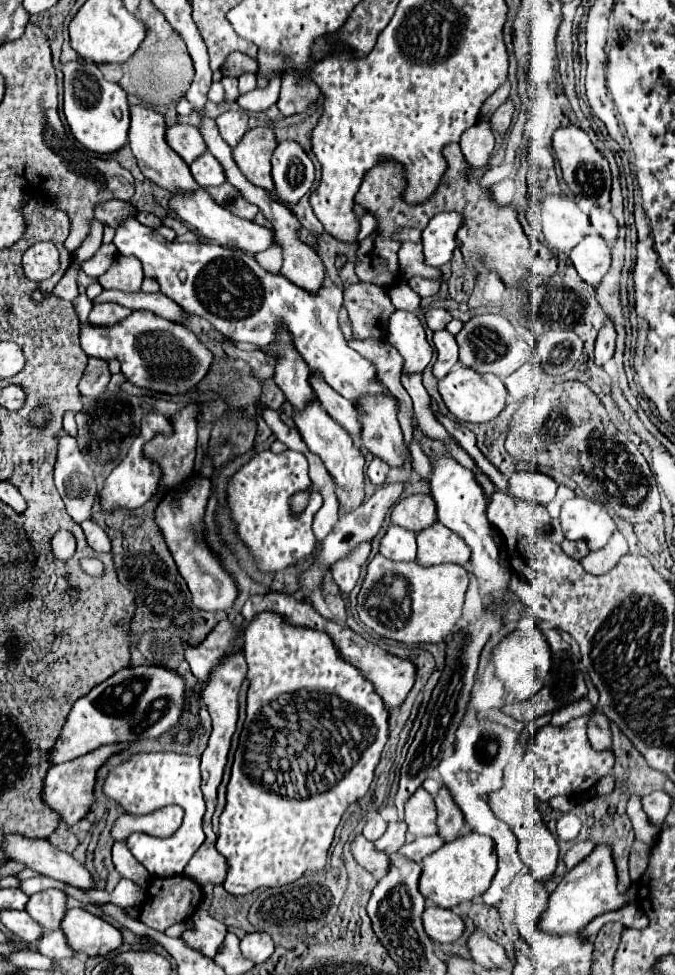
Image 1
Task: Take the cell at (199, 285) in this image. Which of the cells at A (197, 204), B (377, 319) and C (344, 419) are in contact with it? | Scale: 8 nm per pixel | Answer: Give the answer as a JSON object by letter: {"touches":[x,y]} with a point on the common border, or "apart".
{"A":{"touches":[228,246]},"B":{"touches":[342,298]},"C":{"touches":[331,387]}}

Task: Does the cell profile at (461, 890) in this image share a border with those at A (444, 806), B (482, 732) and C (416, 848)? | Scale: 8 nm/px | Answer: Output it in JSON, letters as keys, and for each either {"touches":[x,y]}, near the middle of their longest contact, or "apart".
{"A":{"touches":[455,837]},"B":{"touches":[495,852]},"C":{"touches":[431,853]}}

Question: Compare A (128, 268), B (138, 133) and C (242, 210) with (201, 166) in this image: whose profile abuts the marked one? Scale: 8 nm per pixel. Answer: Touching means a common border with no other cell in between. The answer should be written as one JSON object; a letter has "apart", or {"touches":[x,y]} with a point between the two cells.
{"A":"apart","B":{"touches":[192,176]},"C":{"touches":[214,185]}}

